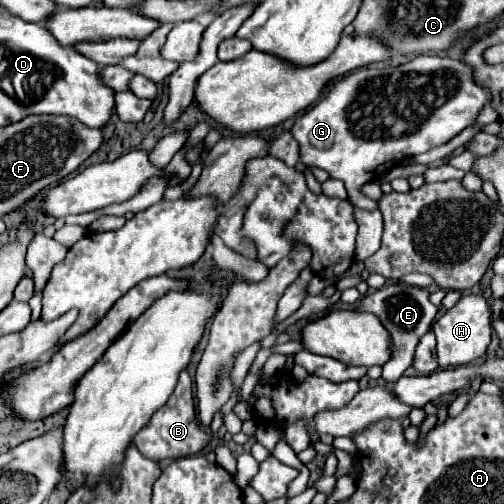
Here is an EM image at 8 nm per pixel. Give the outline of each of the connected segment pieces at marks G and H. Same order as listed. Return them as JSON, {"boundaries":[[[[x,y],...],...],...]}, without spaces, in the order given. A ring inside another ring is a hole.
{"boundaries":[[[[420,55],[404,65],[386,67],[386,69],[372,69],[362,67],[340,81],[328,91],[328,95],[318,101],[314,107],[306,109],[294,123],[292,135],[300,145],[300,161],[304,165],[314,165],[330,173],[332,179],[340,179],[346,189],[348,197],[354,205],[364,209],[376,209],[376,201],[364,197],[360,187],[368,181],[375,181],[396,166],[402,157],[420,155],[436,145],[450,141],[458,135],[464,127],[474,125],[478,111],[488,103],[490,93],[478,87],[472,79],[472,71],[466,63],[438,57],[438,55]]],[[[464,295],[460,303],[452,309],[448,309],[432,327],[436,333],[438,345],[436,345],[436,355],[440,369],[446,367],[458,367],[466,365],[478,357],[482,357],[490,345],[492,337],[492,327],[490,327],[490,307],[482,295]],[[454,363],[454,365],[450,365]]]]}

